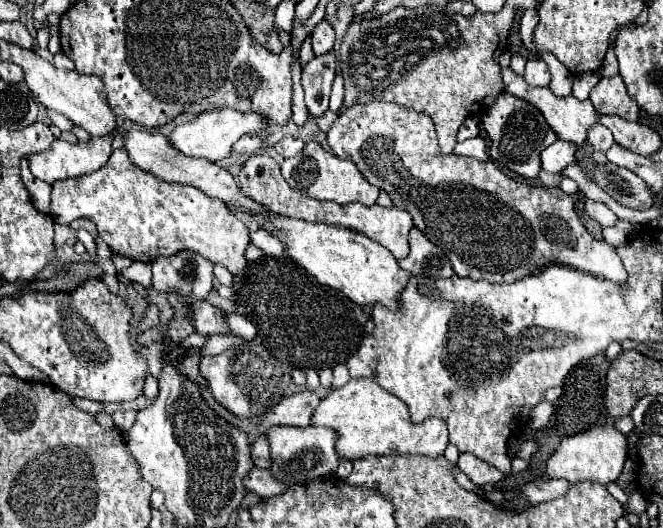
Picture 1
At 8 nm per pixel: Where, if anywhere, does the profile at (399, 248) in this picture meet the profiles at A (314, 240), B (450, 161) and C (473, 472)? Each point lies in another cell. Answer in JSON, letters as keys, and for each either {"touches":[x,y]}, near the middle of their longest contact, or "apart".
{"A":{"touches":[344,227]},"B":{"touches":[406,210]},"C":"apart"}

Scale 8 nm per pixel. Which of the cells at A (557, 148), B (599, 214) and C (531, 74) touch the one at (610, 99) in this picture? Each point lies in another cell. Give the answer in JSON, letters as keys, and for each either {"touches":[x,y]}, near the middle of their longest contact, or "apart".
{"A":"apart","B":"apart","C":"apart"}

